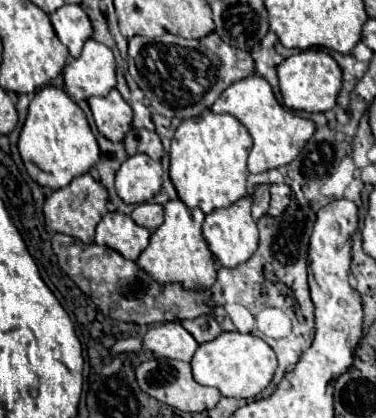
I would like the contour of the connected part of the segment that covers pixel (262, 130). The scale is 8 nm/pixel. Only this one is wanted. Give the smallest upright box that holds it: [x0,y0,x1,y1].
[211,75,315,173]

